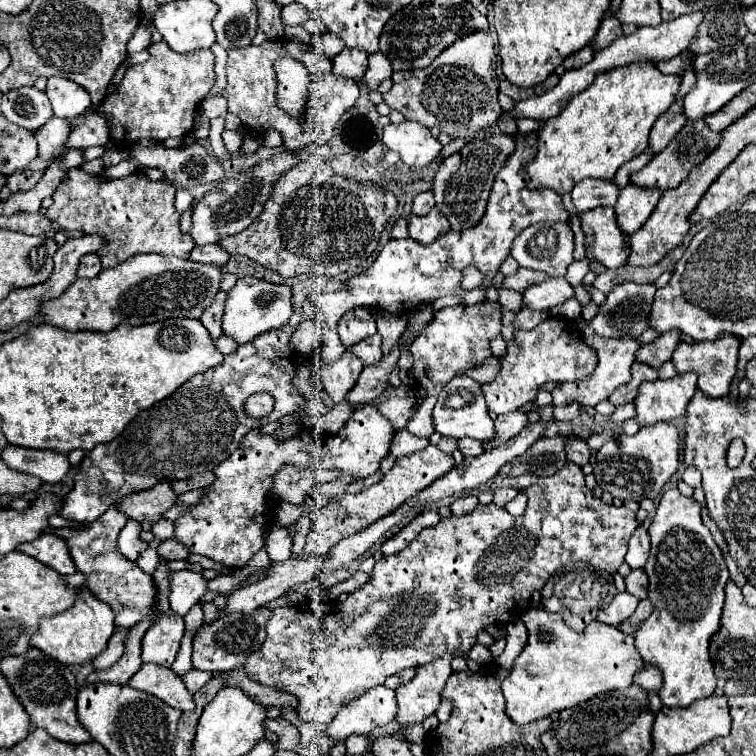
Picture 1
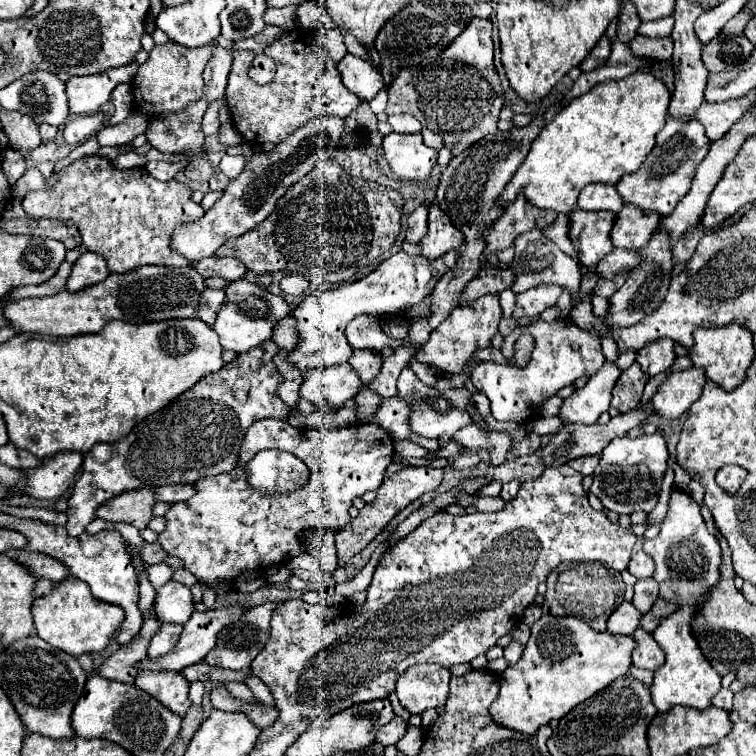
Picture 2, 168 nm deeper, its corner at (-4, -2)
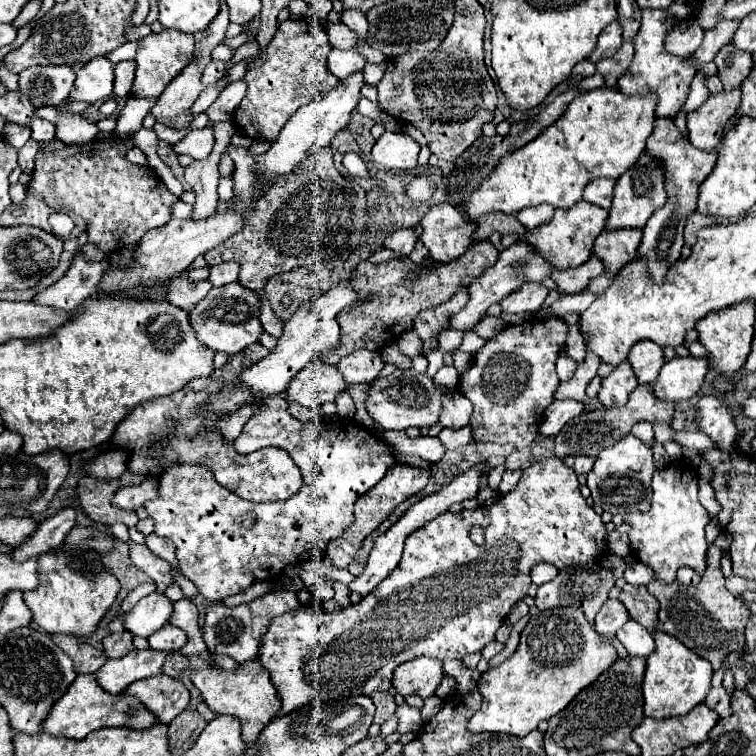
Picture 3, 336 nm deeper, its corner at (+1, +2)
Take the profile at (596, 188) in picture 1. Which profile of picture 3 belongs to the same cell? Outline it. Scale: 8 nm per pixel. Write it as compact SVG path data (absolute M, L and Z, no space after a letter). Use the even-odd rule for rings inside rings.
M612 178L592 180L592 182L584 188L584 200L608 210L610 204L612 204L612 190L614 190L614 180L612 180Z

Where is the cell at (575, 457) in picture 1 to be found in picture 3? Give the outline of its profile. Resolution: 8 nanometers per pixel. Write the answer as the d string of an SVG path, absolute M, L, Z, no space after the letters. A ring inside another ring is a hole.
M568 456L564 458L564 462L576 472L576 474L588 474L592 464L594 464L594 458L590 456Z

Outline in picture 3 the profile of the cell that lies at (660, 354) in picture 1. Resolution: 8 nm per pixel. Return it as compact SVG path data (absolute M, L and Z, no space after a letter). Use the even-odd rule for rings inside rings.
M640 340L630 348L628 362L632 364L632 370L638 378L640 384L654 384L664 360L662 346L650 342L650 340Z

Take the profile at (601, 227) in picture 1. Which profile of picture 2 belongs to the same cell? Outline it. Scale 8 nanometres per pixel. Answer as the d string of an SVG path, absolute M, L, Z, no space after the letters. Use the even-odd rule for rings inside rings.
M575 208L569 214L569 238L575 246L579 264L593 268L605 254L613 250L609 238L613 222L613 212L587 212Z

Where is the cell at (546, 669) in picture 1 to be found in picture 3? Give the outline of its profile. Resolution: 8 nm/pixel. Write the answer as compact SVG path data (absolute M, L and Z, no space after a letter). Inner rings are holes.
M580 608L544 610L528 620L514 656L482 674L478 682L482 706L470 718L468 728L470 732L526 736L542 720L550 720L564 710L580 690L590 686L616 660L616 648L594 630Z

